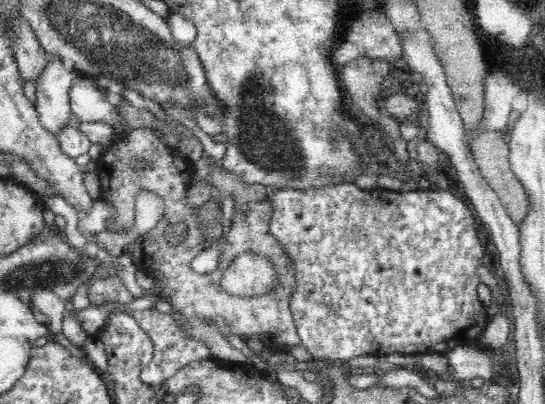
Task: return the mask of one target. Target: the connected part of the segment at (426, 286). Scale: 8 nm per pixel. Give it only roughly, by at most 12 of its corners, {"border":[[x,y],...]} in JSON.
{"border":[[266,187],[301,346],[479,343],[484,238],[449,191]]}

